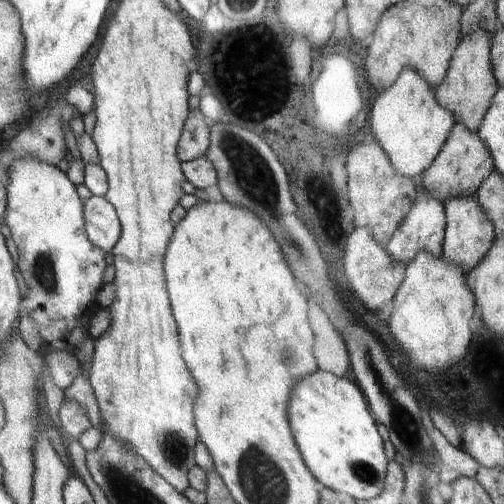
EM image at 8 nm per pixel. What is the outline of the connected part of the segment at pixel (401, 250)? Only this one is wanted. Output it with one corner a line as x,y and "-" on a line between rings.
417,181
417,199
410,206
410,212
406,214
405,222
393,232
386,244
386,252
394,257
394,260
402,262
408,268
408,262
412,262
414,257
421,250
428,250
434,256
443,257
443,247
445,242
445,228
448,226
448,217
445,215
445,203
438,198
430,196

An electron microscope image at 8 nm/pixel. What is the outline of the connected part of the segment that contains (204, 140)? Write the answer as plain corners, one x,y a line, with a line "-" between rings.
199,108
190,110
190,118
186,120
185,130
181,134
178,156
187,161
204,157
208,144
210,144
210,123
204,120

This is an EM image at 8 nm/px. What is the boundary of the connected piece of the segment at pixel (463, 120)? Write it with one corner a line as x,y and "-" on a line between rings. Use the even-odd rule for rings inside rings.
478,24
478,28
474,28
468,36
462,36
446,78
436,88
438,102
454,114
456,124
464,124
470,132
478,133
499,87
490,56
492,40
493,34
484,28
484,24

